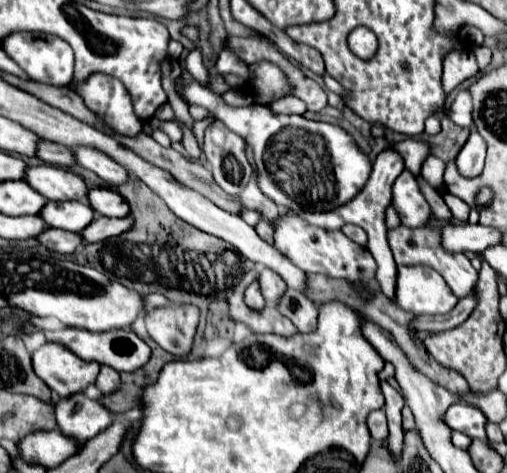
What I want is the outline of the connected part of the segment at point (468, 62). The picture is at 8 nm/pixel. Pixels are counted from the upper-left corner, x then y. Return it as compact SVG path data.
M454 50L448 53L448 57L444 59L444 75L442 75L444 93L448 95L462 81L474 77L476 73L478 73L478 65L472 51Z

